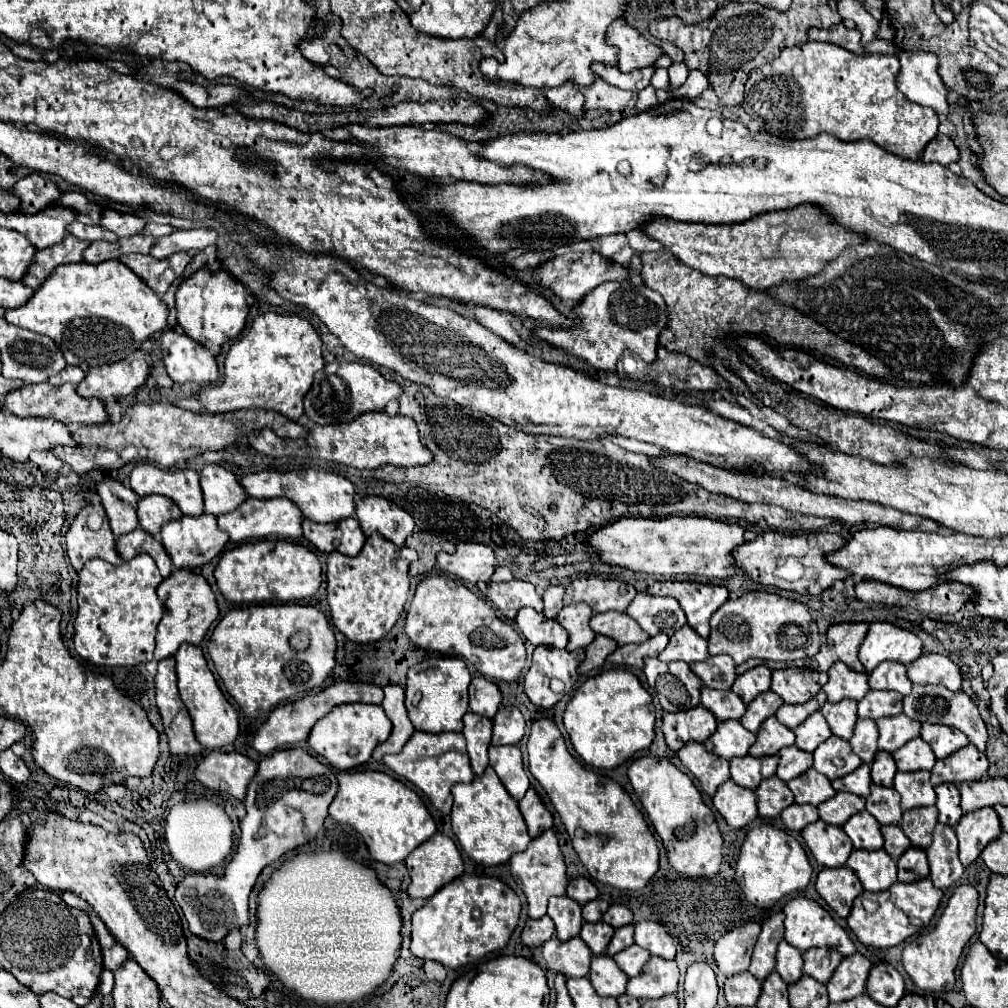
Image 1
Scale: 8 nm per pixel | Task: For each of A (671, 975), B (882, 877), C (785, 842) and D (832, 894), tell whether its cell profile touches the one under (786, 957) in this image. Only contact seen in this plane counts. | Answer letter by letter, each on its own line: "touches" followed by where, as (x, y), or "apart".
A: apart
B: apart
C: apart
D: apart

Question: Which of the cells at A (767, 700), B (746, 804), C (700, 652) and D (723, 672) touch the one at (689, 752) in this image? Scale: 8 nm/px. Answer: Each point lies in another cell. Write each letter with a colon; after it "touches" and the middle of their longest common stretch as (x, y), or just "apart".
A: apart
B: touches (719, 786)
C: apart
D: apart

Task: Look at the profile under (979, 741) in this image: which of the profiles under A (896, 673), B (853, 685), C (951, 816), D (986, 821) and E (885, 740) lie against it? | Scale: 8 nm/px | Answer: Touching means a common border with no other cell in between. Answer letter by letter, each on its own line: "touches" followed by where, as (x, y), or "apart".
A: touches (910, 691)
B: apart
C: apart
D: apart
E: touches (911, 718)

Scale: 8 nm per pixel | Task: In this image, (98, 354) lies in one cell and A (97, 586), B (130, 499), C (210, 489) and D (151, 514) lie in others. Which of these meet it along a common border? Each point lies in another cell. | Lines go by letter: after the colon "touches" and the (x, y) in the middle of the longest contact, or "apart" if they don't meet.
A: apart
B: apart
C: apart
D: apart

